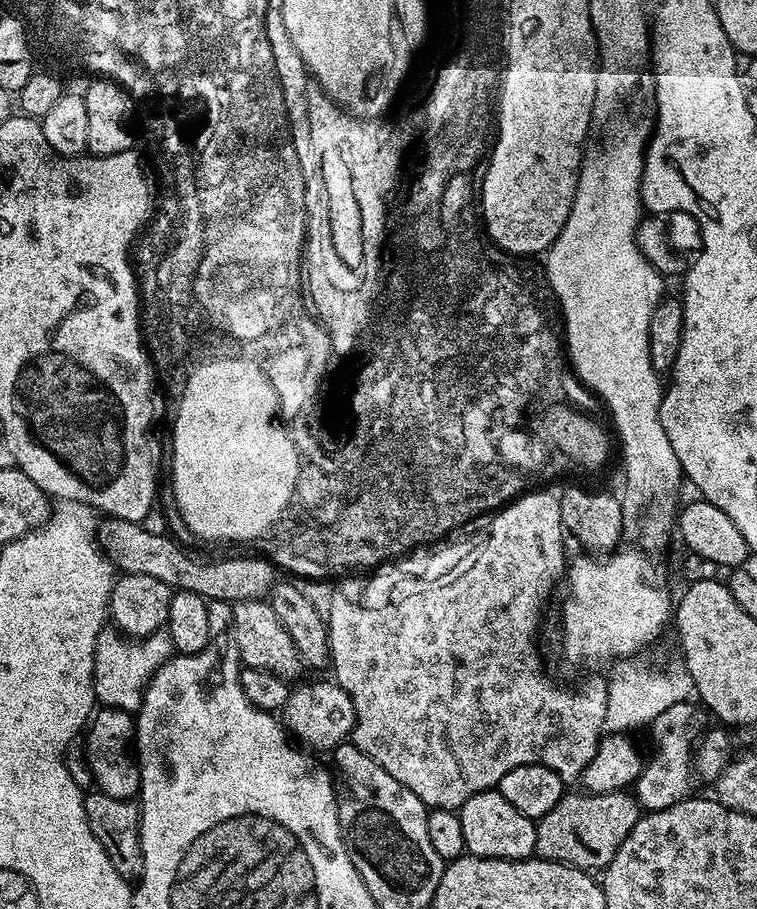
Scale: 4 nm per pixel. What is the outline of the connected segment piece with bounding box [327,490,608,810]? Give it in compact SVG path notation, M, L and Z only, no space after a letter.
M529 490L522 496L516 497L511 504L499 509L491 517L492 525L488 528L488 541L480 544L484 556L480 556L480 560L476 560L476 568L472 568L472 572L468 572L468 576L464 576L464 580L456 580L456 584L448 584L448 588L428 588L427 582L413 582L412 588L400 588L400 584L396 584L396 588L380 588L380 580L376 580L376 584L372 584L372 588L363 588L361 581L356 578L344 578L334 587L333 598L331 599L331 613L328 621L328 645L330 646L330 664L334 669L336 667L335 683L342 686L342 690L346 690L346 694L350 694L350 698L354 702L354 714L356 715L356 726L352 729L350 737L351 743L358 746L358 750L362 750L362 754L366 754L366 758L374 758L374 762L378 762L378 766L382 766L382 770L386 770L386 774L390 774L394 778L398 778L398 782L402 782L402 786L406 786L406 790L414 790L414 794L418 794L418 798L423 802L425 808L431 810L433 808L447 808L449 810L459 810L459 808L470 798L474 798L474 794L479 792L487 792L495 789L502 782L502 778L506 774L510 774L510 770L514 770L514 766L522 766L523 764L541 764L542 766L550 766L550 770L554 770L561 776L565 782L579 781L581 774L586 770L586 766L590 766L590 758L594 758L594 754L600 745L601 736L605 735L604 723L606 722L606 698L608 697L608 680L592 674L585 686L584 692L575 692L572 688L563 688L560 684L555 684L546 673L540 669L540 656L536 653L536 631L540 628L540 615L544 612L544 607L548 604L548 599L552 596L552 591L556 588L556 583L561 583L562 577L566 572L566 559L564 560L564 540L566 541L566 529L560 521L560 497L554 491L540 492L544 490Z

